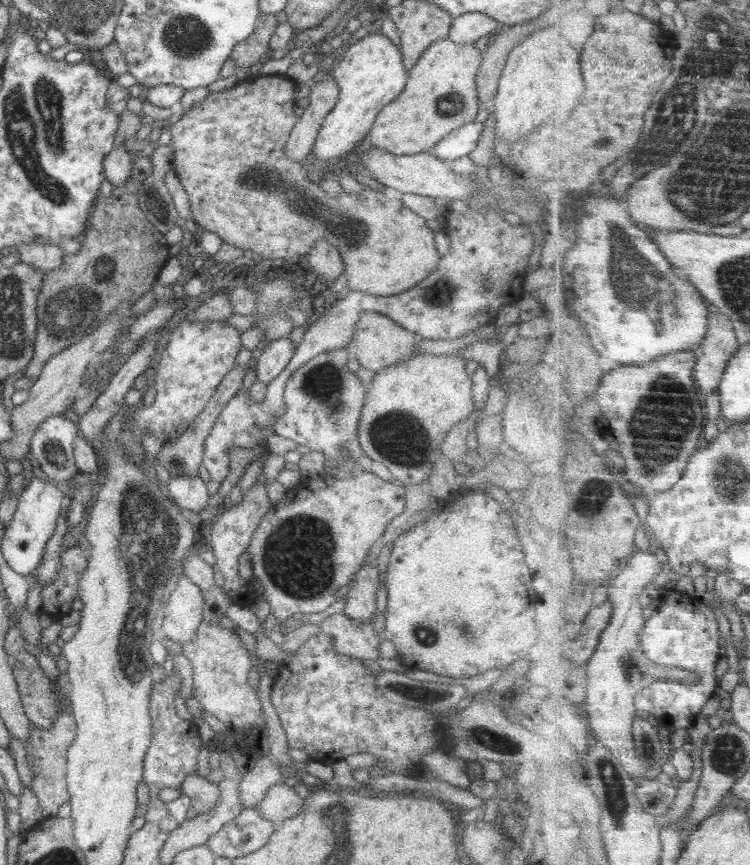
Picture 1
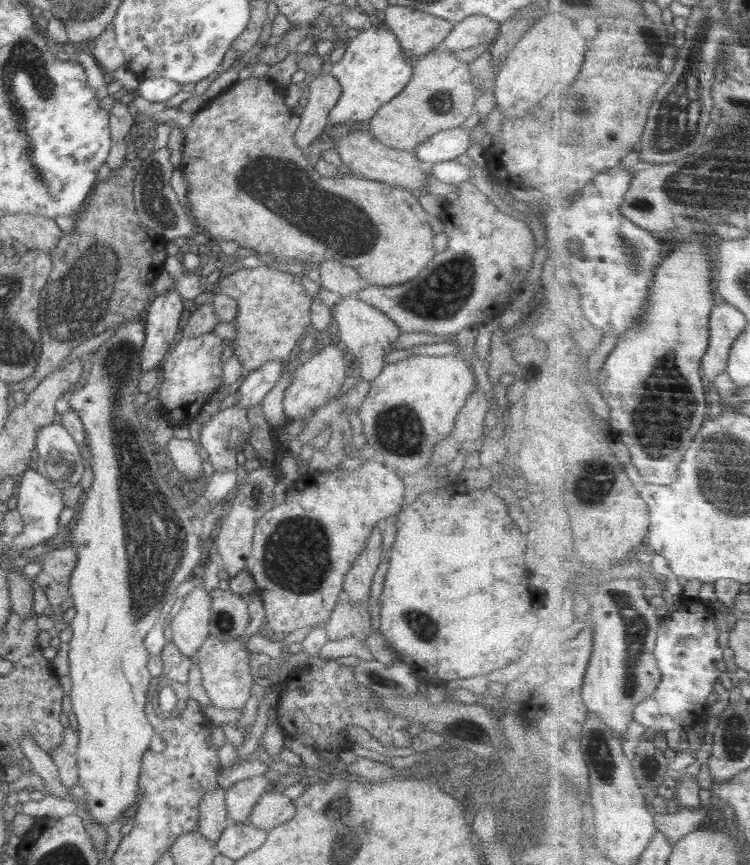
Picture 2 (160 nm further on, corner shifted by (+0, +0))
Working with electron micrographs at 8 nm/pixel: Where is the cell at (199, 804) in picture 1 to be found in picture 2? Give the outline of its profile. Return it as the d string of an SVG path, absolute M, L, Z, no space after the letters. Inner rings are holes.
M217 785L212 792L203 794L201 798L199 806L201 813L196 828L202 836L212 842L218 842L222 831L230 822L225 807L225 792L226 790Z

